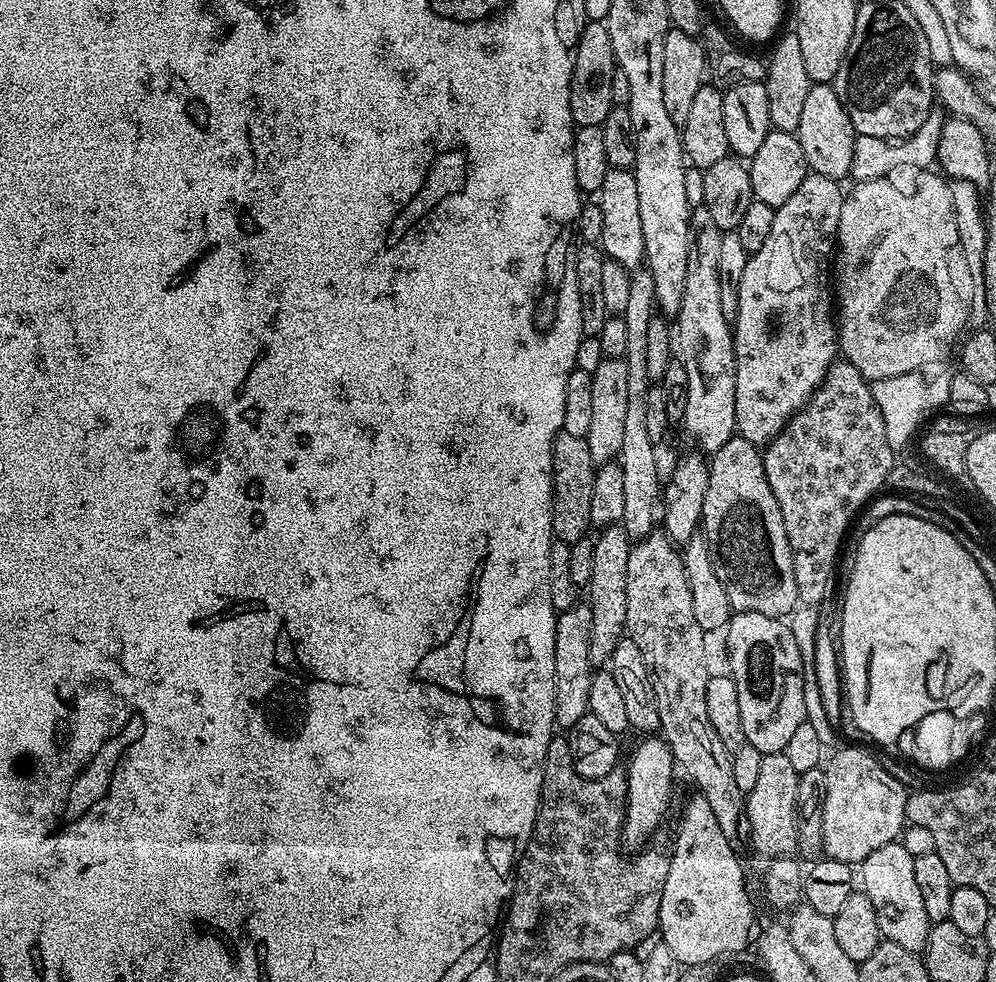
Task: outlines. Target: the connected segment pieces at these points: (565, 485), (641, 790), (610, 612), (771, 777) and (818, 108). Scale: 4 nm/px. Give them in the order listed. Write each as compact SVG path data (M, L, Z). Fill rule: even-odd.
M563 430L556 435L552 447L552 534L557 541L570 546L589 535L588 528L593 527L590 505L592 495L594 495L597 467L594 458L590 458L590 446L585 437L578 434L566 434Z
M648 734L641 740L644 741L633 750L628 764L626 760L628 794L624 803L622 844L625 849L636 848L632 850L643 849L653 839L651 836L659 830L672 804L672 779L678 776L678 765L664 739L656 734Z
M623 523L599 529L595 541L594 574L590 574L590 582L586 585L586 600L594 614L594 626L590 630L590 658L593 665L604 666L611 661L614 646L618 646L626 632L626 562L630 562L634 541Z
M770 752L762 758L758 773L758 783L754 790L746 793L746 832L752 835L752 848L767 858L775 858L791 853L796 848L796 803L798 802L798 782L800 773L794 770L790 758L782 752Z
M813 84L810 94L806 94L802 119L798 121L795 134L811 171L838 181L843 181L849 175L850 162L854 162L857 134L850 122L850 114L846 114L846 106L842 106L831 84Z

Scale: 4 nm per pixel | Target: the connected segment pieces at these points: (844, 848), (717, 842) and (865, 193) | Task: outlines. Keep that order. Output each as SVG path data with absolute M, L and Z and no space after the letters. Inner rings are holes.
M844 748L841 752L835 752L827 757L824 768L826 774L826 802L822 812L824 856L829 860L859 866L866 858L870 858L870 854L874 854L874 850L878 850L878 846L886 846L901 839L900 831L906 828L906 802L910 792L902 782L892 777L879 764L873 753L863 752L860 748Z
M692 794L680 825L676 828L676 841L671 841L670 874L666 874L666 886L662 886L662 906L660 907L659 939L678 958L681 966L690 964L710 964L719 961L719 956L727 952L740 952L752 936L752 896L744 881L744 868L736 857L733 841L722 834L718 818L710 811L706 798Z
M897 166L882 178L851 187L842 202L834 249L839 351L869 382L928 370L924 368L947 358L952 343L954 348L969 327L968 309L974 298L970 266L966 266L954 218L952 185L932 168Z

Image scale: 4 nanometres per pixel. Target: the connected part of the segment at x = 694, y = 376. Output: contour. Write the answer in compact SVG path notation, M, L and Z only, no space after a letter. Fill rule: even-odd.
M698 207L692 209L692 249L690 250L690 258L686 266L686 290L682 290L682 306L680 313L674 318L674 332L678 337L678 352L684 355L684 380L688 383L688 393L684 396L684 432L693 440L695 447L701 453L711 454L717 452L722 446L726 446L726 442L730 437L737 435L736 430L736 411L734 410L734 382L736 381L736 351L734 350L734 342L732 341L734 335L733 325L726 318L726 314L722 314L722 286L720 285L720 275L718 274L718 258L720 257L722 247L722 232L714 224L710 213L705 207Z

